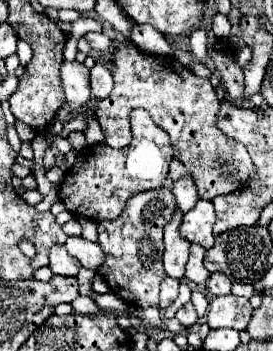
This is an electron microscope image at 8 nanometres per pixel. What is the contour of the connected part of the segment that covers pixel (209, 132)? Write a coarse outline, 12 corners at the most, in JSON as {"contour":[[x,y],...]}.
{"contour":[[113,50],[113,92],[95,106],[125,146],[145,108],[199,196],[243,190],[247,148],[217,128],[219,100],[173,56]]}

